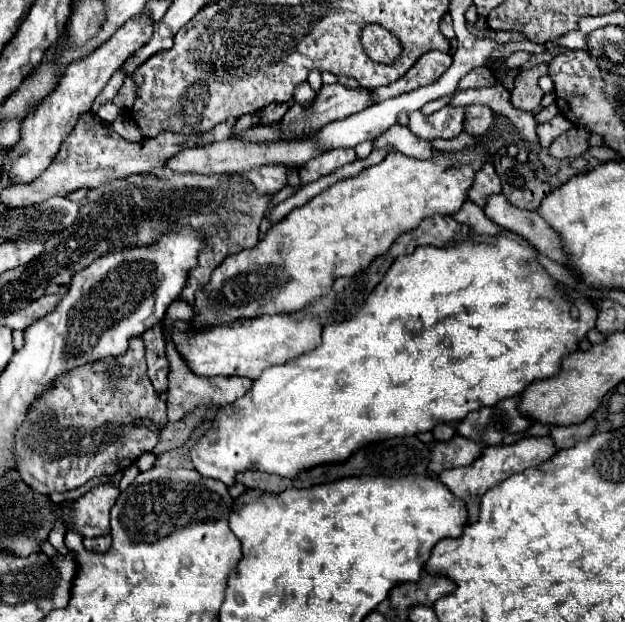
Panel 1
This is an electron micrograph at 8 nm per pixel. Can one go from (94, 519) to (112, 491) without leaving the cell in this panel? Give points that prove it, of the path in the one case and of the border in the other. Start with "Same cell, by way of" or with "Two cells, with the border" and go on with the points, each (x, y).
Same cell, by way of (94, 511)

